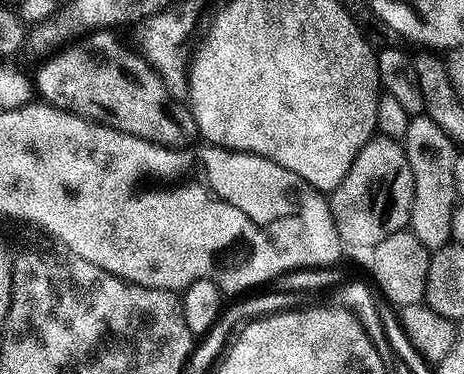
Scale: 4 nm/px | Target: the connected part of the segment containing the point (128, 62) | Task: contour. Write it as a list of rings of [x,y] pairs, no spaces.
[[[110,30],[92,32],[39,63],[42,65],[38,68],[38,76],[36,75],[37,95],[54,108],[64,108],[76,116],[94,120],[112,130],[144,138],[165,148],[187,147],[191,143],[190,132],[192,136],[191,117],[185,111],[182,113],[174,109],[175,101],[171,99],[169,90],[162,85],[162,79],[158,77],[157,72],[137,51],[129,52],[114,36],[117,35]]]

